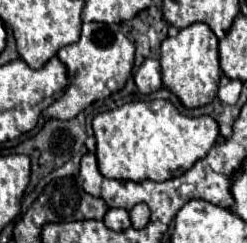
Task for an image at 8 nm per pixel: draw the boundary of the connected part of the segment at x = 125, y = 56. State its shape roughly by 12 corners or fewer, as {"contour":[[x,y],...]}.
{"contour":[[83,24],[61,48],[71,84],[45,110],[71,120],[131,76],[134,44],[117,24]]}

